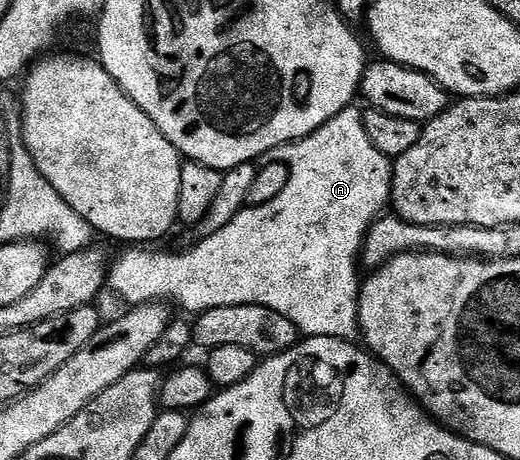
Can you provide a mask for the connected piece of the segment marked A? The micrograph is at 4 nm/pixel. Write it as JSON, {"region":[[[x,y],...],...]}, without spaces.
{"region":[[[351,108],[332,116],[316,132],[312,132],[307,138],[301,138],[298,142],[289,142],[287,146],[281,147],[281,157],[290,167],[290,179],[284,192],[276,196],[276,200],[268,200],[263,206],[247,206],[239,212],[232,224],[224,224],[220,232],[216,232],[207,238],[198,238],[195,246],[182,250],[179,254],[165,254],[164,251],[154,248],[130,248],[127,254],[119,256],[108,270],[108,286],[114,289],[124,301],[130,302],[131,307],[143,306],[145,302],[160,302],[173,304],[175,307],[183,306],[191,316],[197,316],[211,310],[212,308],[228,308],[229,306],[243,306],[244,304],[260,304],[264,308],[272,308],[272,312],[280,312],[280,316],[292,320],[296,324],[299,335],[307,338],[341,338],[343,340],[354,340],[359,337],[358,329],[358,292],[360,289],[359,255],[362,253],[362,243],[366,241],[366,231],[376,219],[387,209],[390,202],[390,181],[394,175],[391,159],[384,156],[384,152],[377,150],[368,140],[368,134],[364,132],[362,124],[362,110]]]}

